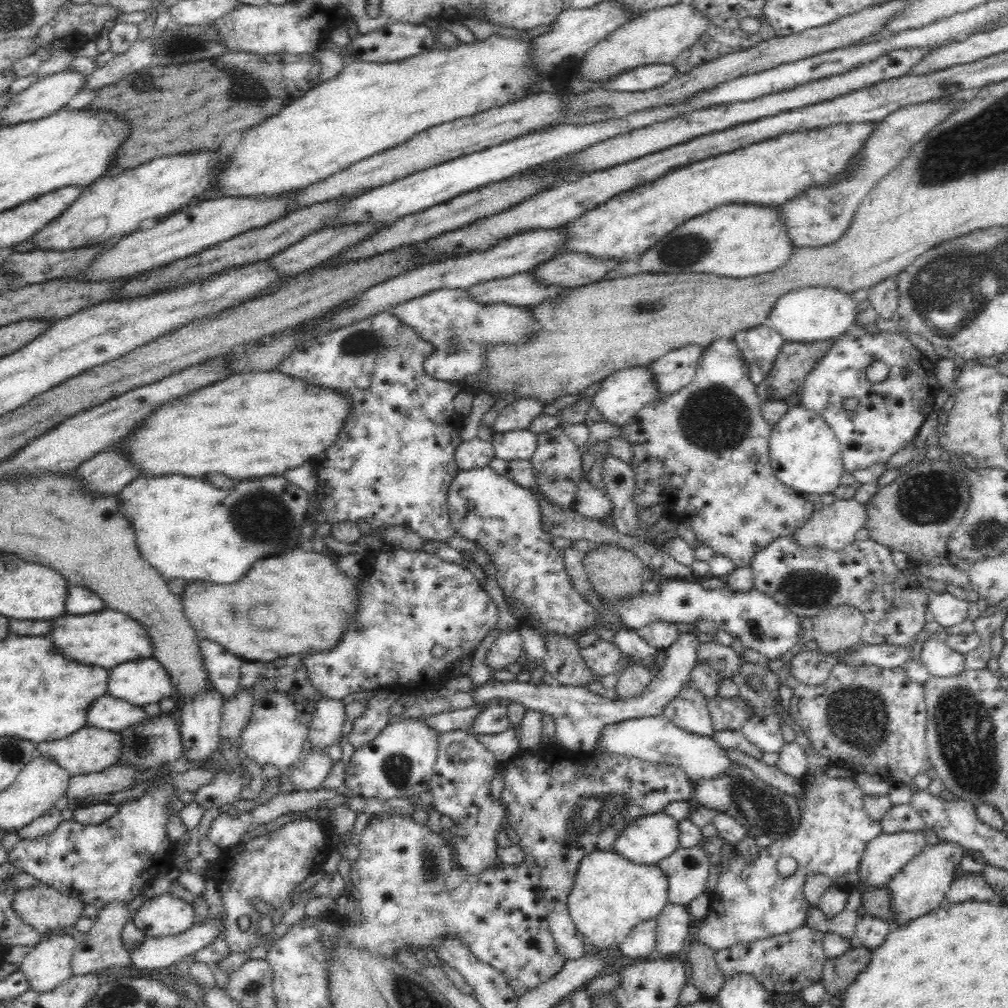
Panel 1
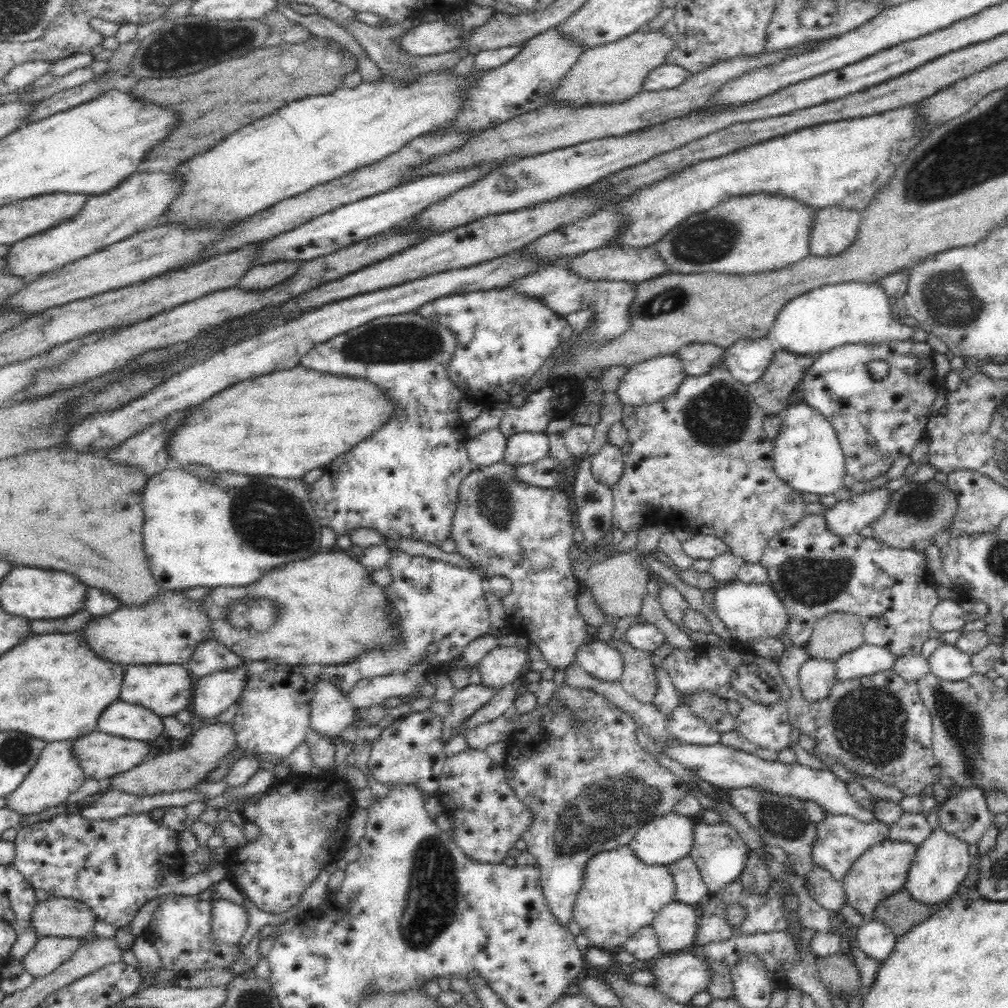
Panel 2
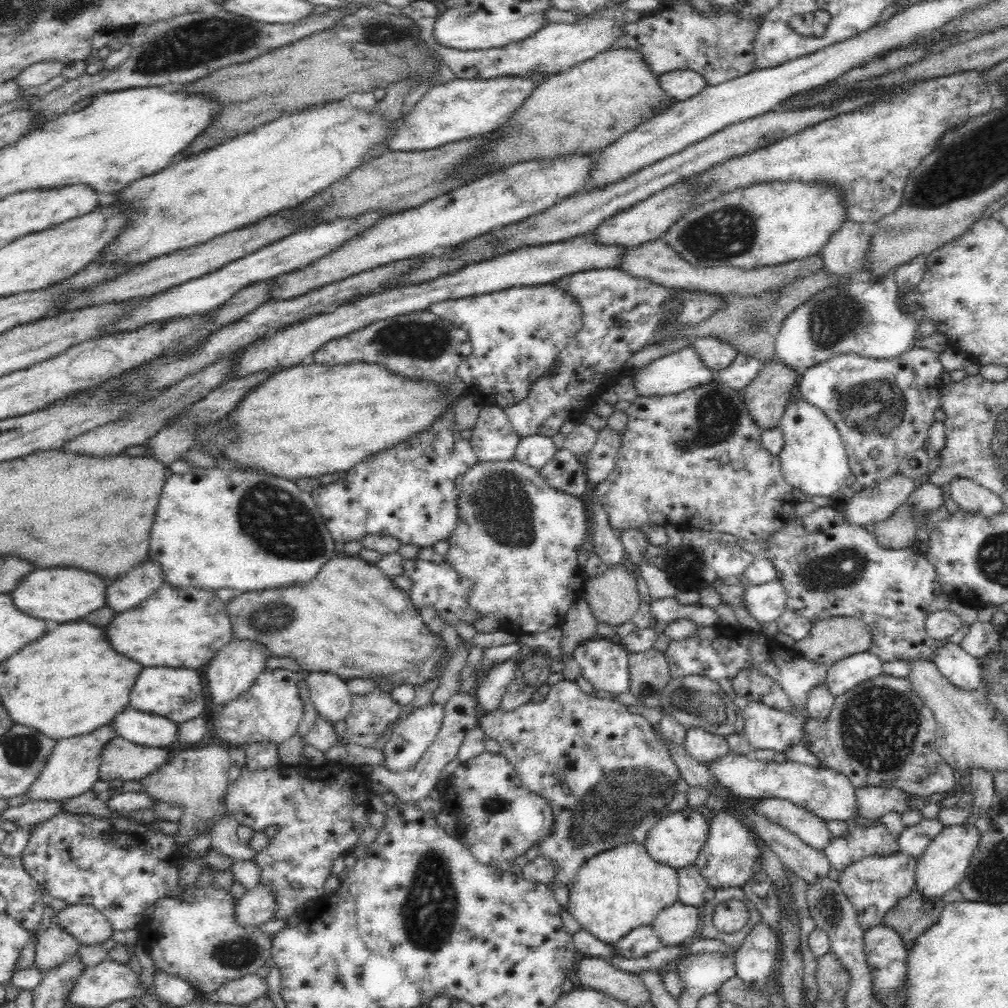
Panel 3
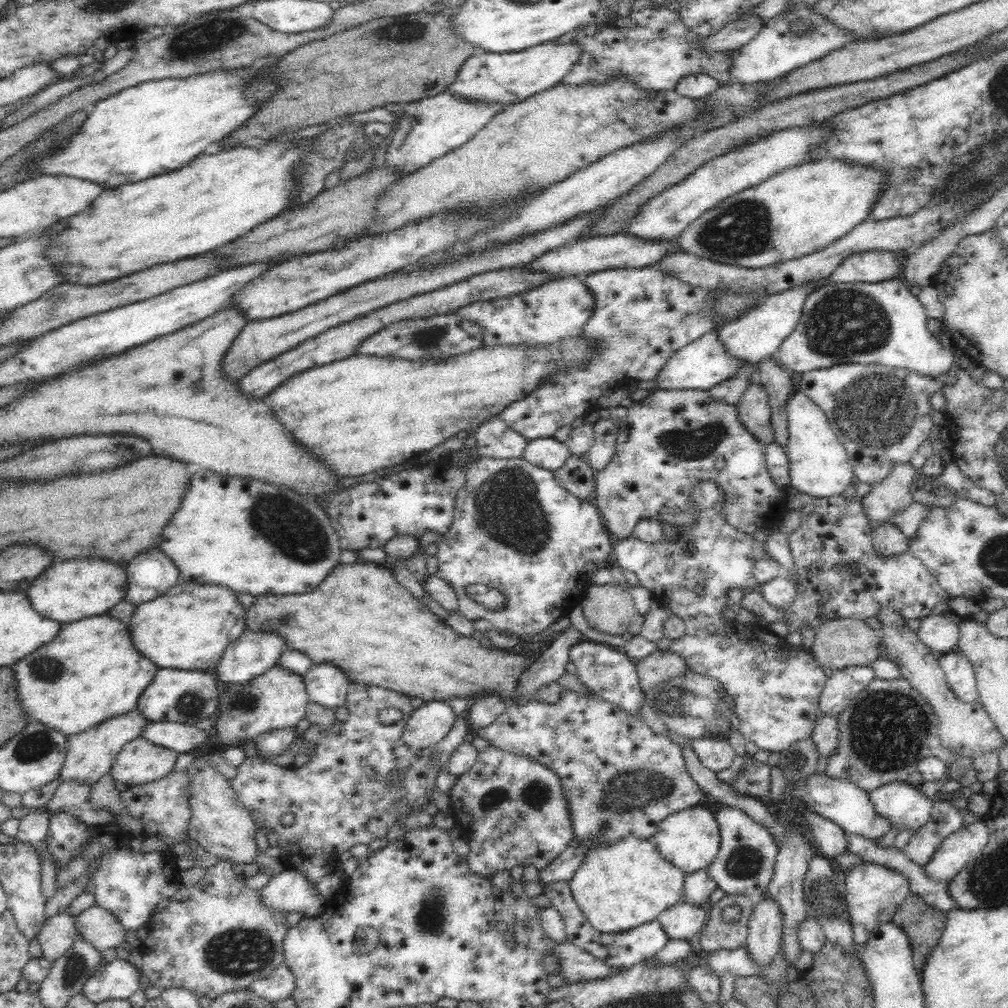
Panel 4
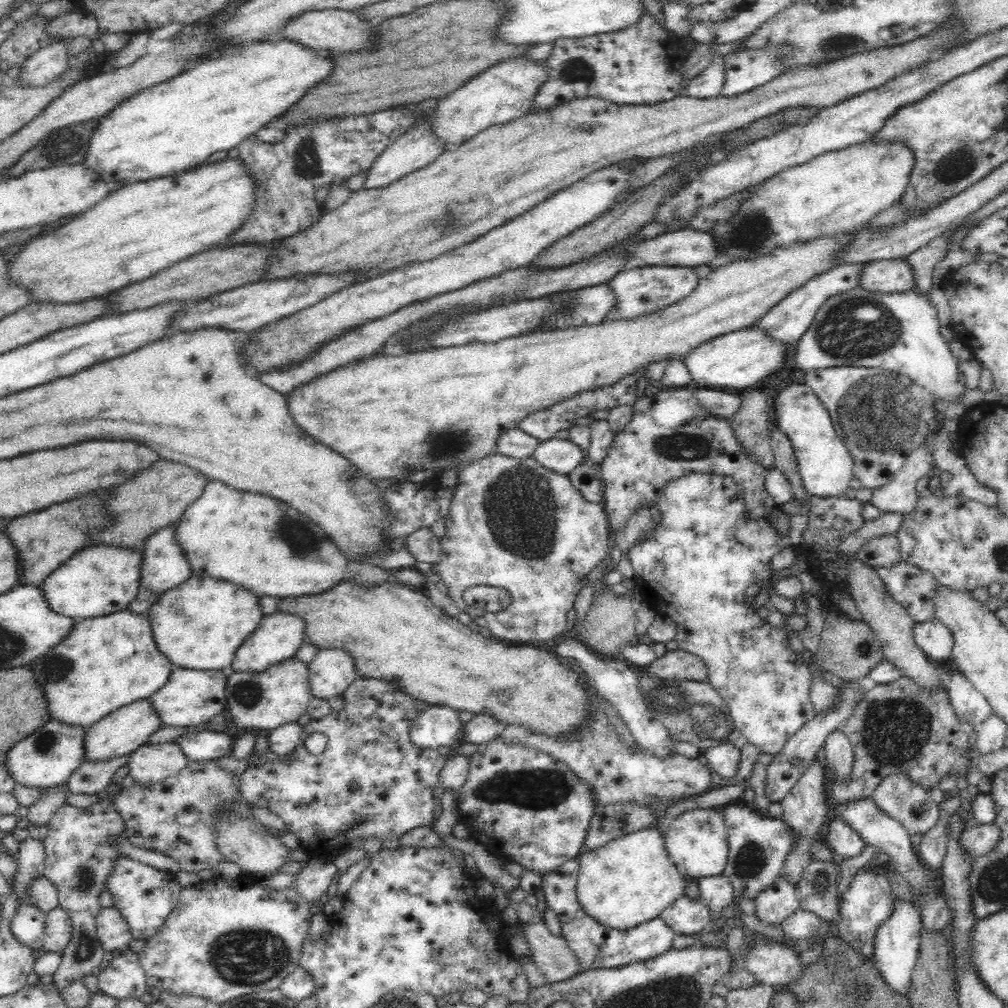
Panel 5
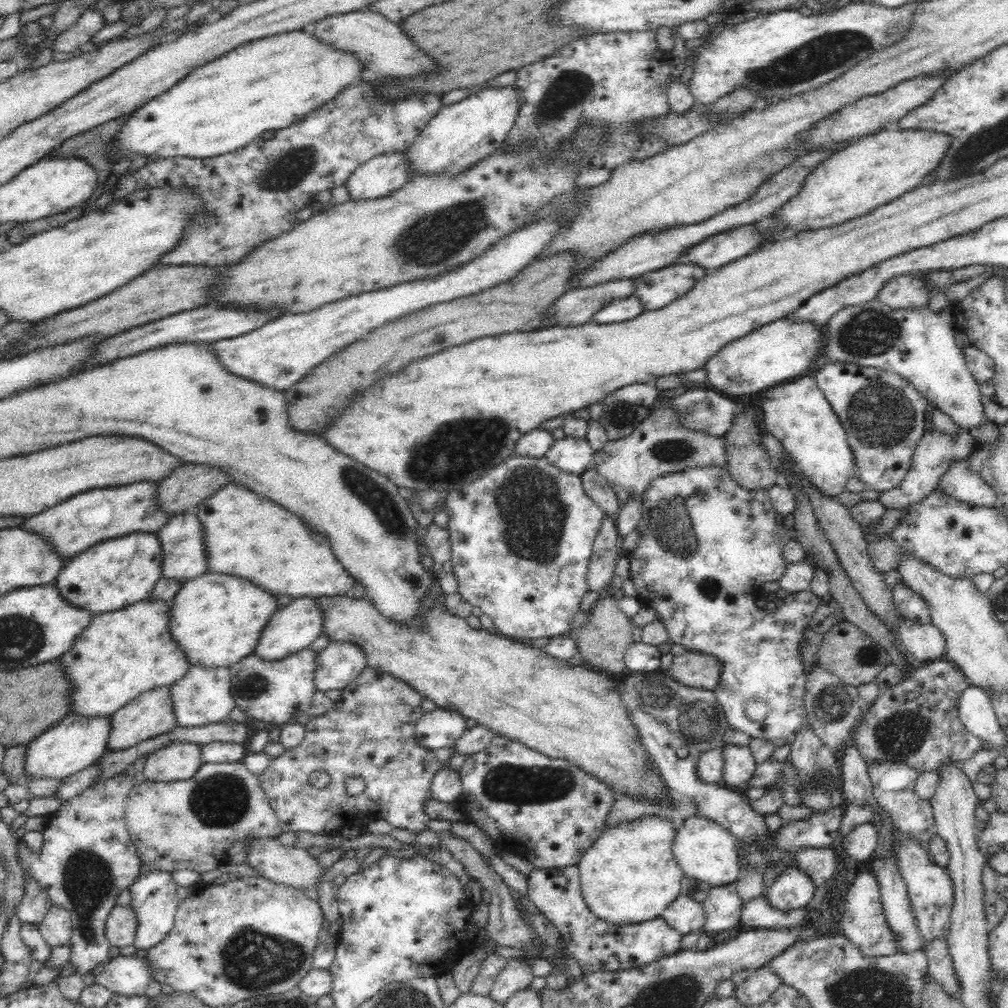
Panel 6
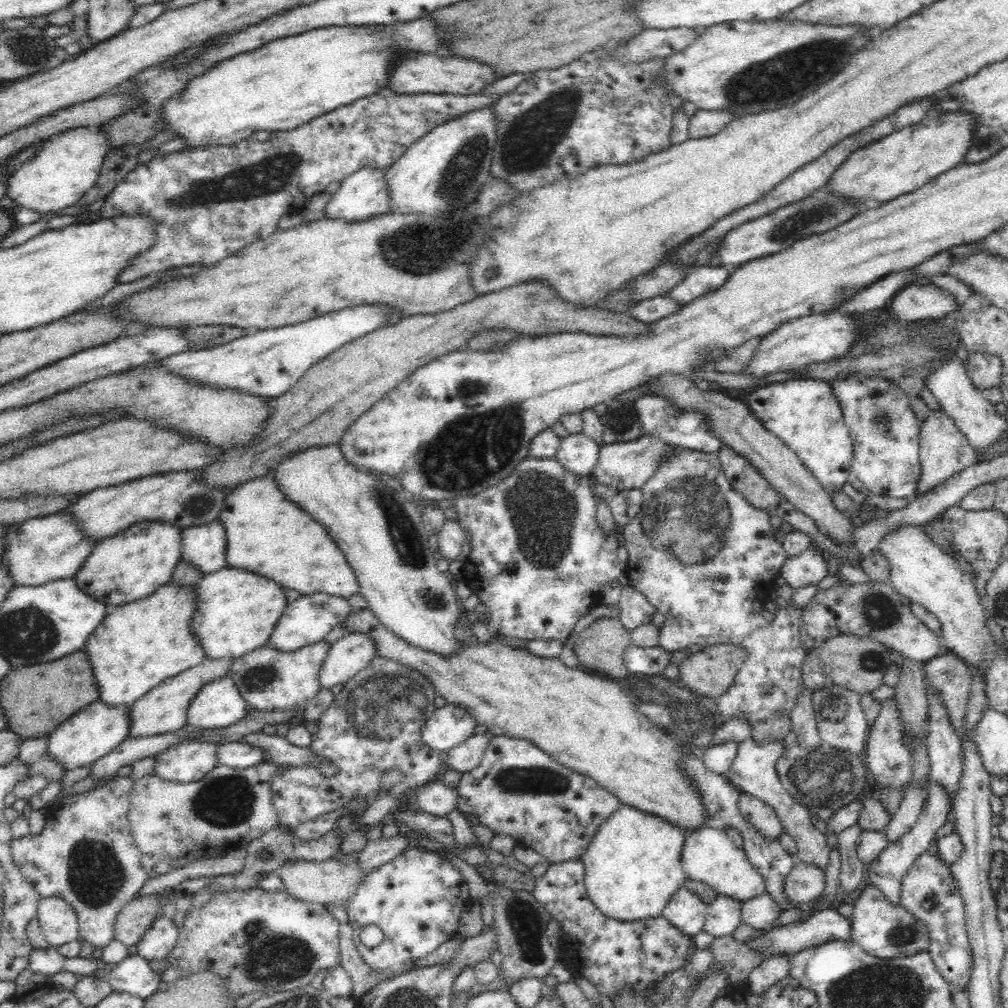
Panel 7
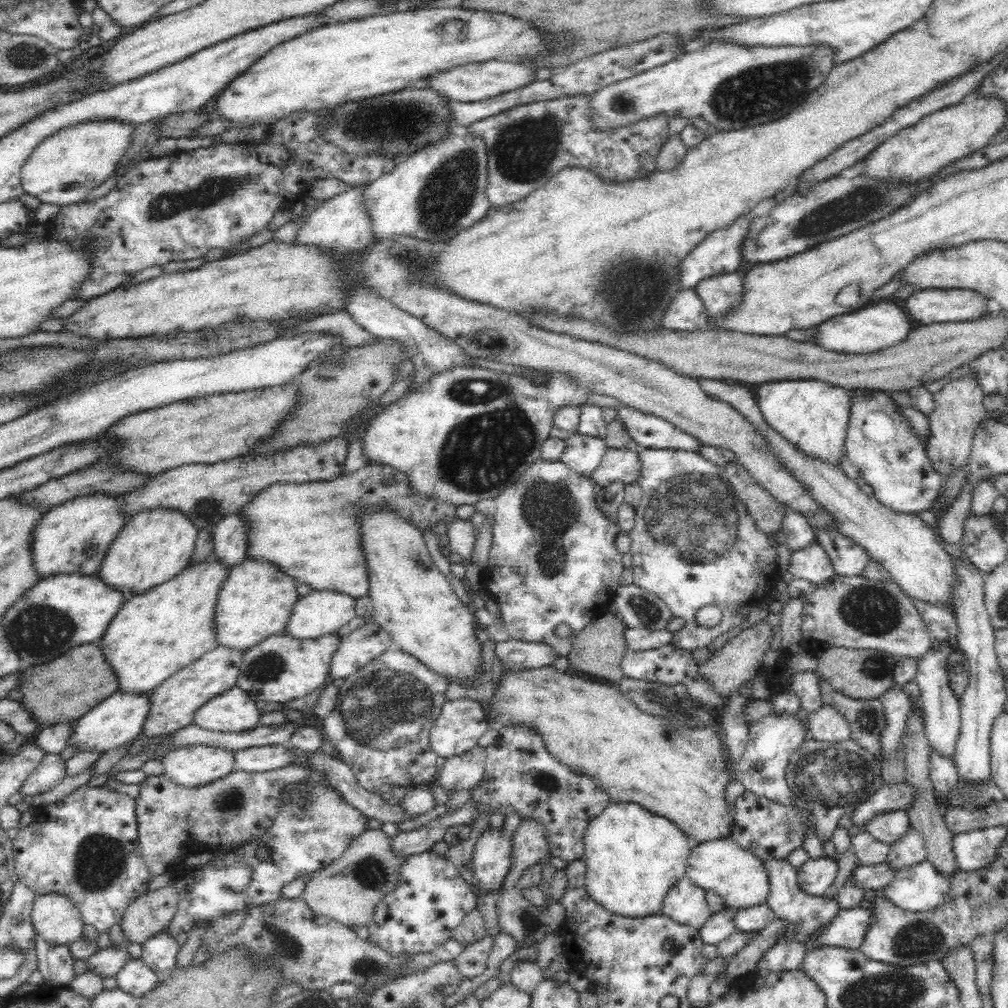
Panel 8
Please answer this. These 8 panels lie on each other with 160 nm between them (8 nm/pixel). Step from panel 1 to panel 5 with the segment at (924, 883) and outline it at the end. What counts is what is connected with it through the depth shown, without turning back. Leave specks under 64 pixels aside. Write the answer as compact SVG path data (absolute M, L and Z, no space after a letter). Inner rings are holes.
M979 824L963 830L959 846L974 860L976 857L990 853L996 847L999 835L998 825Z

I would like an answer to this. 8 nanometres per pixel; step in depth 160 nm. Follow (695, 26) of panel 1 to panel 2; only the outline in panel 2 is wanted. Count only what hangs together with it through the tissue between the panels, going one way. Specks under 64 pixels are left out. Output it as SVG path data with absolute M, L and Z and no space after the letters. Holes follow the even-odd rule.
M638 30L625 38L598 44L588 48L579 56L577 63L564 76L561 86L551 92L551 100L571 104L602 104L620 102L636 92L642 92L645 75L666 63L668 54L674 50L675 40L662 30L642 32Z

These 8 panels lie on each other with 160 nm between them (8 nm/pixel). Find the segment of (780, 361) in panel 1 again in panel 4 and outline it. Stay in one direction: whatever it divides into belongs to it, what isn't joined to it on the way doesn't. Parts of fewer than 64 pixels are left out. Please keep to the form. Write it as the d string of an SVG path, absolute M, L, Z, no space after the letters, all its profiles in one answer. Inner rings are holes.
M755 383L748 386L736 404L740 422L765 445L775 440L769 402L768 391Z

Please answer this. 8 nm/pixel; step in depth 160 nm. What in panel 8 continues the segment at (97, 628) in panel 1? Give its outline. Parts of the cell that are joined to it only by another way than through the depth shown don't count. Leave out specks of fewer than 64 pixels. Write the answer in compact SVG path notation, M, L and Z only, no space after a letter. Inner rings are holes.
M247 558L229 567L226 580L220 584L212 614L216 643L232 650L245 651L268 636L282 633L298 599L296 580L280 571L274 563Z

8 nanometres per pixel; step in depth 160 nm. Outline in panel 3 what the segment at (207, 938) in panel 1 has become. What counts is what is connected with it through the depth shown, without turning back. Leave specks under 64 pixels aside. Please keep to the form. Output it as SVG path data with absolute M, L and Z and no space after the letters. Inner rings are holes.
M257 885L243 894L234 906L236 923L242 927L259 926L274 916L276 903L270 889Z

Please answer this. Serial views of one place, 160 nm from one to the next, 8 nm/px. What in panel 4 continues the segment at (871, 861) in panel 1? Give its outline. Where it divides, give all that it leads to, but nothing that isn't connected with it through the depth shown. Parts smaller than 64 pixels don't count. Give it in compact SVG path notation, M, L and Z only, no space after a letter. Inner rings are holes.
M862 862L851 868L846 876L842 876L846 887L846 902L853 928L854 942L859 946L861 954L864 952L864 944L871 933L880 926L890 922L903 900L910 895L911 888L907 876L898 872L895 868L888 868L875 862Z

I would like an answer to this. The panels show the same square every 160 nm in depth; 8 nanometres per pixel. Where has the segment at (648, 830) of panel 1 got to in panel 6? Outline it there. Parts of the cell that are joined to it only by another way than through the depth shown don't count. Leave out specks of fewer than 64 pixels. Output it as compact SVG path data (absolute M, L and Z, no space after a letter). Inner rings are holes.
M694 814L684 820L678 828L672 844L675 861L681 866L685 876L706 882L710 886L724 886L738 878L737 839L721 824L705 816Z

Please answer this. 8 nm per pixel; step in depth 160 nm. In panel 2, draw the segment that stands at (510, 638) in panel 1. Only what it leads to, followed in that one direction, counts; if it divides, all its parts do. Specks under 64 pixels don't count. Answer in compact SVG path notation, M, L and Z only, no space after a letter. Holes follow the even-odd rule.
M496 645L480 659L477 667L484 686L501 689L523 676L527 670L528 653L519 646Z

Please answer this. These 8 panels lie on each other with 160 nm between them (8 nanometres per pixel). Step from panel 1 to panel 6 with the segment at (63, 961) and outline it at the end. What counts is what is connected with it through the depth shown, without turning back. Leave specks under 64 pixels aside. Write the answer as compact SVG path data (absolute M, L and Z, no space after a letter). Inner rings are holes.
M52 905L46 916L40 921L40 932L49 947L69 943L72 932L72 919L68 910Z

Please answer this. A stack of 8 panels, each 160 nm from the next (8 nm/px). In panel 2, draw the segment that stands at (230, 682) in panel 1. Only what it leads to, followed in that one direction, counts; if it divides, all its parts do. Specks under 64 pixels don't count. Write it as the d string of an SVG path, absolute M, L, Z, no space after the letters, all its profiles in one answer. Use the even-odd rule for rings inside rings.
M206 638L194 648L185 666L196 679L220 671L233 671L244 663L244 659L221 642Z

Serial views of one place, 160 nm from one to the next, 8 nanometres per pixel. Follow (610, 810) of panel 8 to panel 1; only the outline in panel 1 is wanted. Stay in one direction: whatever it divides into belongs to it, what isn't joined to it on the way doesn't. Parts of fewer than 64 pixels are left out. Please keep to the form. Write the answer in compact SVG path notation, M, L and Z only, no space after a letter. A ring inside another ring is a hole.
M612 850L582 856L566 898L576 930L599 949L618 947L636 924L657 918L668 903L668 881L658 865L634 864Z

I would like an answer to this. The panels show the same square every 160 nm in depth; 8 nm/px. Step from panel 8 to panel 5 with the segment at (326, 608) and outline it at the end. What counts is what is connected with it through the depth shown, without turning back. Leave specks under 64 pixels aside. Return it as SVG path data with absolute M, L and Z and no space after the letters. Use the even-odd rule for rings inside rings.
M275 611L263 615L256 630L236 648L230 670L234 672L262 672L273 664L280 663L296 654L296 650L303 644L304 621L296 615Z

